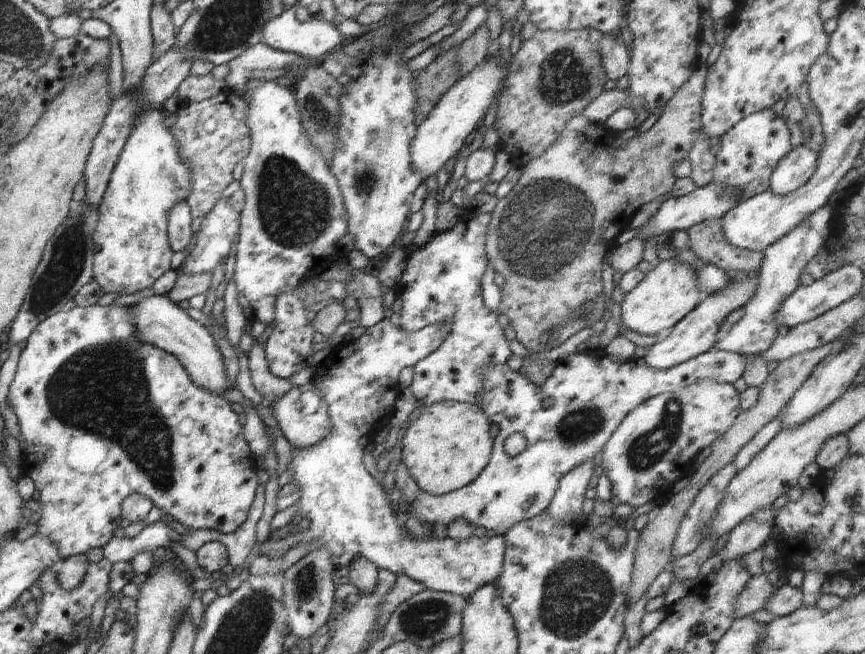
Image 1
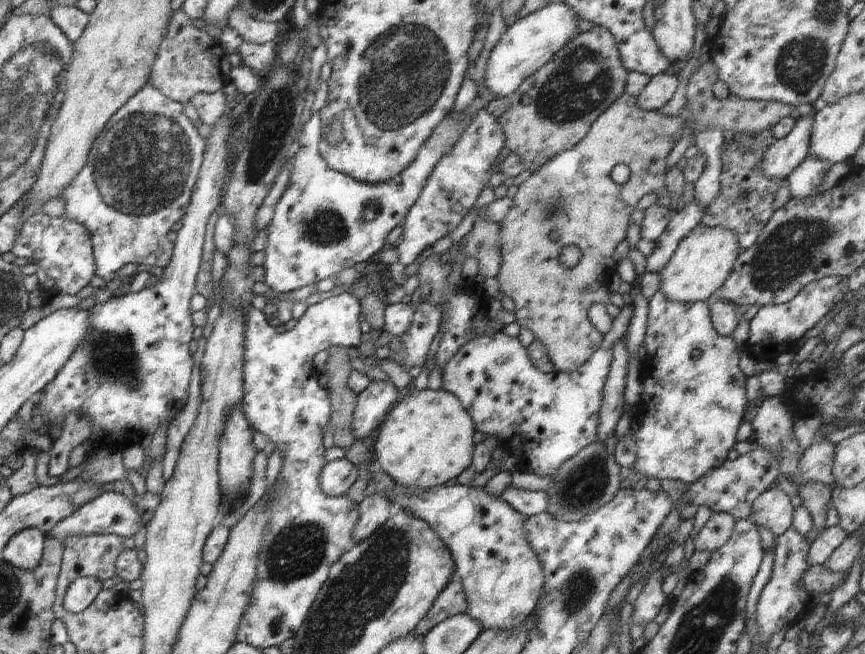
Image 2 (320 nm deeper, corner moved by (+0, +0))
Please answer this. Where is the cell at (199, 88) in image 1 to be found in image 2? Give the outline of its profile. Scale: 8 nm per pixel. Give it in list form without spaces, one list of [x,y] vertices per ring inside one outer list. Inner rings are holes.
[[[180,8],[169,18],[166,36],[151,66],[149,83],[166,98],[185,105],[195,94],[222,91],[231,82],[232,61],[218,40],[194,26],[192,19]]]

